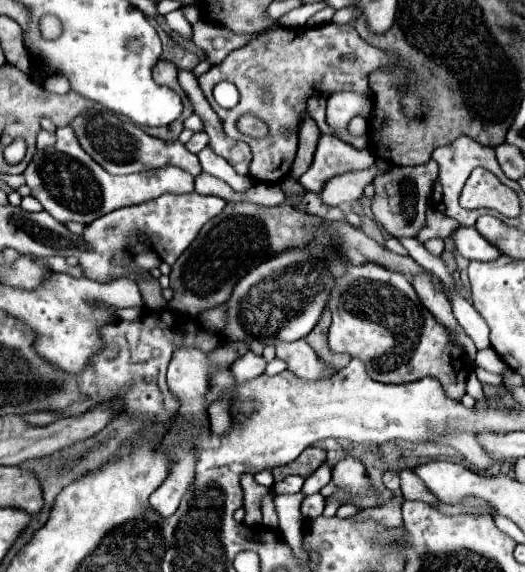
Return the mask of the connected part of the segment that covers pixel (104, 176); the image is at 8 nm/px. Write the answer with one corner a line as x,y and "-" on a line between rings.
71,126
57,128
55,148
47,148
35,154
25,168
25,184
31,188
31,194
43,204
43,208
57,218
59,222
81,222
91,224
95,218
113,212
123,206
141,204
153,200
161,194
189,194
193,192
193,176
177,166
165,166
149,172
113,176
105,172
77,142

